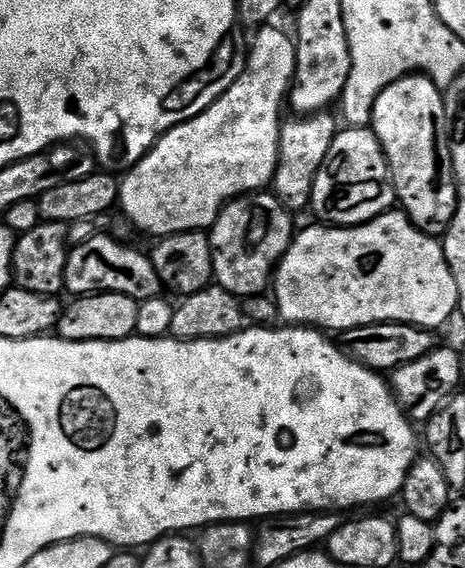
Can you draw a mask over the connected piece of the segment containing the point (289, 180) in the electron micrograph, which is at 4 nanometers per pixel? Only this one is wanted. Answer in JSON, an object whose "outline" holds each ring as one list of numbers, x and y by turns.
{"outline":[[323,111,321,113,312,113,309,115,298,115,293,118,295,121,287,120,285,124,283,124,280,143,278,144,278,166,274,172,272,189,278,200,291,211,297,211,297,209,302,208,305,210,310,204,310,196,314,190,316,175,320,171,320,167,328,155,328,147,332,147,334,137,340,132,339,122,336,120,336,117,336,122,334,122,332,114,333,112]]}

